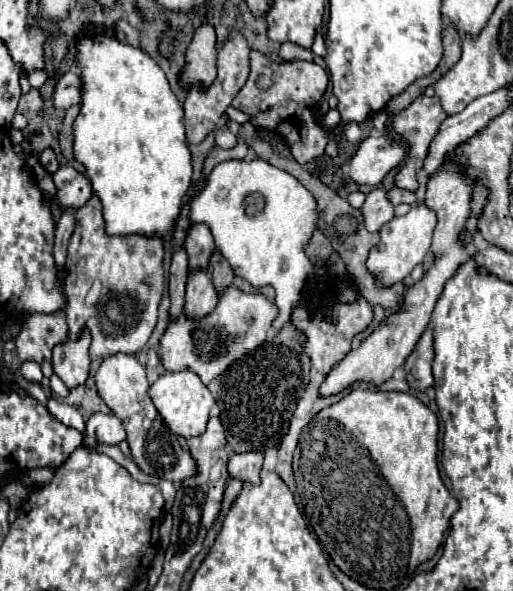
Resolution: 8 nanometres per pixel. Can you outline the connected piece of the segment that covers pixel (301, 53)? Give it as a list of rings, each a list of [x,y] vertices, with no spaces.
[[[285,42],[281,44],[281,50],[279,50],[281,58],[291,62],[291,60],[313,60],[313,62],[319,64],[327,71],[327,65],[323,58],[315,56],[311,50],[299,46],[299,44],[293,44],[293,42]]]

